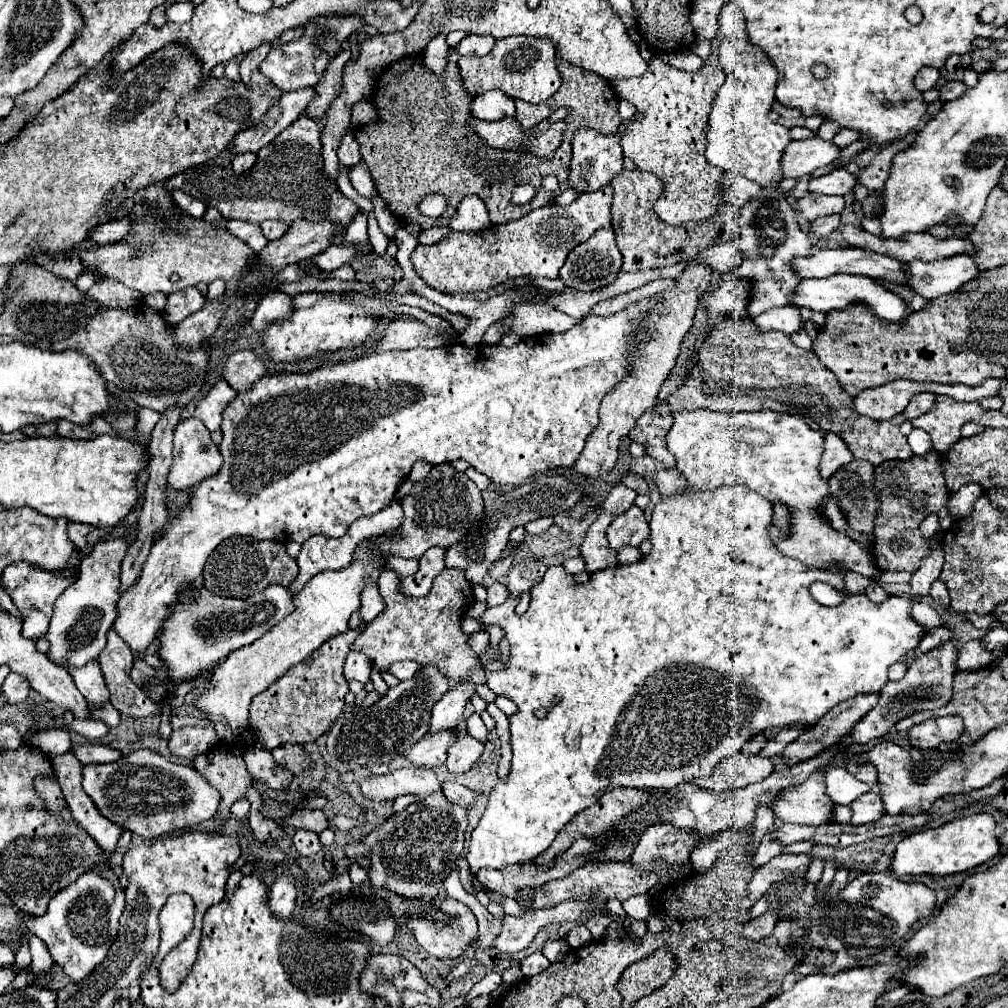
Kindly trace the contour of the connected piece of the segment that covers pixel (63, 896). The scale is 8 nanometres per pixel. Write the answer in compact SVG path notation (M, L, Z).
M104 860L102 864L94 864L88 872L80 874L76 882L58 890L48 904L48 912L34 918L28 930L46 940L54 962L72 984L78 984L106 958L106 952L118 932L118 918L122 910L124 892L118 878L112 874L110 862Z

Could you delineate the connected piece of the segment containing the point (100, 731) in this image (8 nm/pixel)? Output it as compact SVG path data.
M74 720L68 726L68 730L76 732L76 734L82 734L82 736L86 736L90 740L100 740L110 732L110 726L106 722L102 722L102 720L82 720L82 722Z

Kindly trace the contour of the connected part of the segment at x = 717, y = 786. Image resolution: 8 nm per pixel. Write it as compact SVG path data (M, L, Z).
M736 752L734 756L722 760L710 776L704 778L694 778L694 784L700 788L710 788L710 790L736 790L736 788L746 788L748 784L762 782L774 772L774 764L768 758L760 756L746 756L742 752Z

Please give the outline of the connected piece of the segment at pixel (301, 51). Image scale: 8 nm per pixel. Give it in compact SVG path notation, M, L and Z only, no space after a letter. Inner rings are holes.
M334 14L334 16L318 16L314 20L308 20L302 26L304 34L300 38L286 42L286 44L278 44L270 50L268 58L260 64L260 72L264 76L268 76L284 92L292 92L292 90L306 88L306 86L316 86L324 78L324 72L318 74L314 70L316 58L322 52L326 52L330 56L330 62L332 62L334 56L338 56L338 52L342 52L342 46L350 40L350 34L362 30L362 26L366 26L366 20L360 14L350 14L350 16L348 14L344 14L344 16Z

